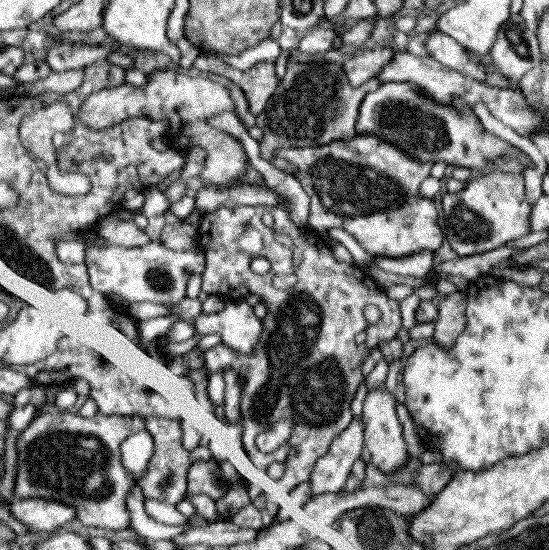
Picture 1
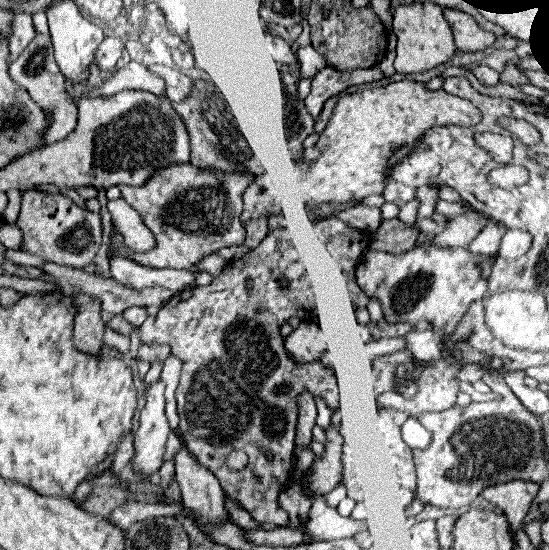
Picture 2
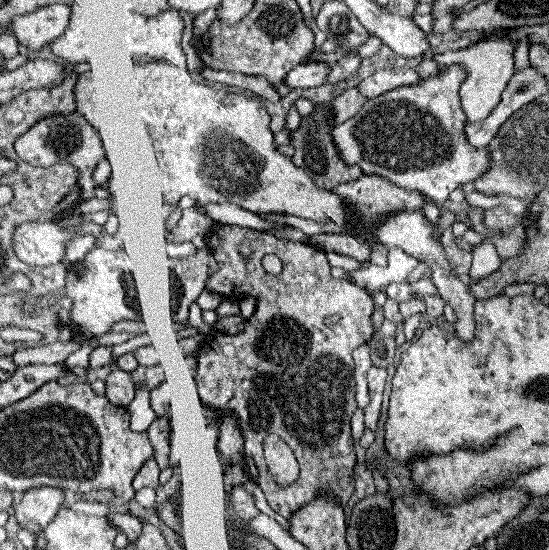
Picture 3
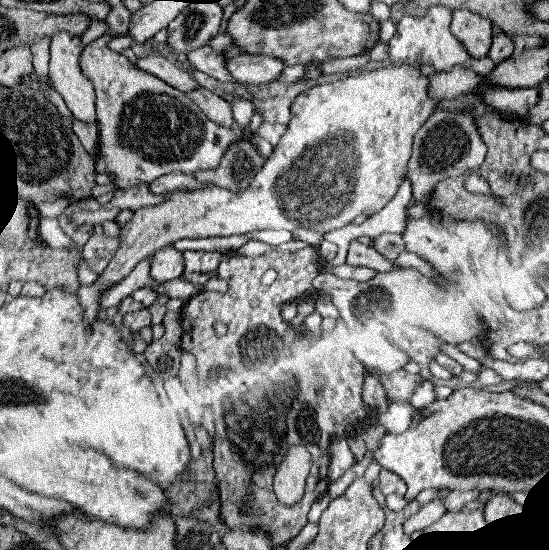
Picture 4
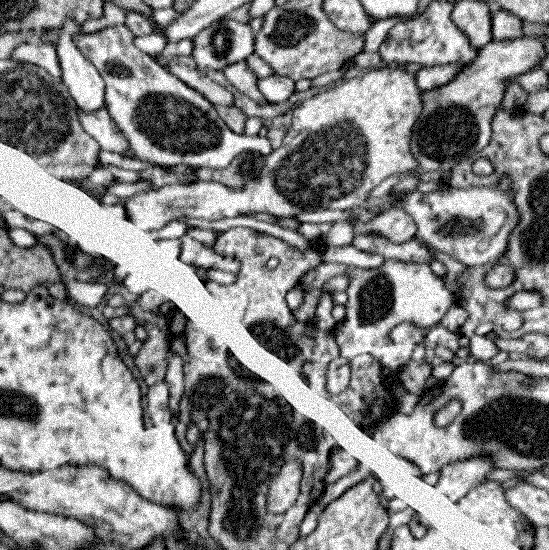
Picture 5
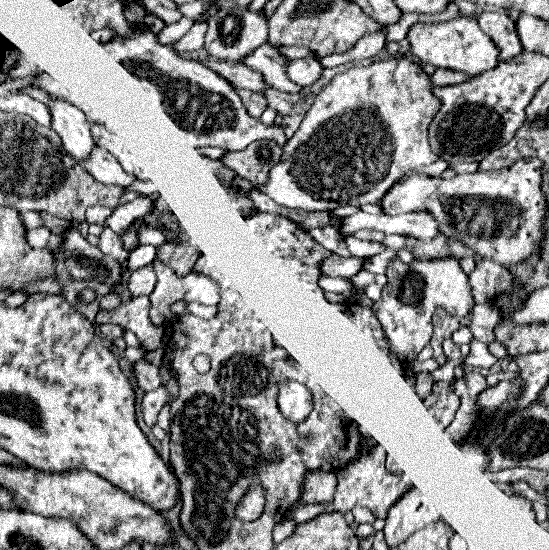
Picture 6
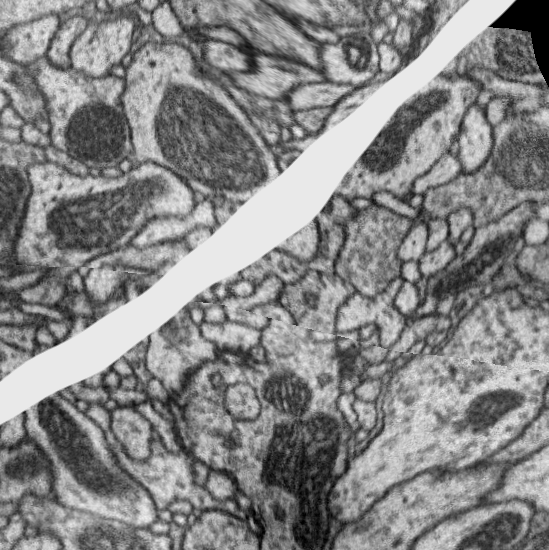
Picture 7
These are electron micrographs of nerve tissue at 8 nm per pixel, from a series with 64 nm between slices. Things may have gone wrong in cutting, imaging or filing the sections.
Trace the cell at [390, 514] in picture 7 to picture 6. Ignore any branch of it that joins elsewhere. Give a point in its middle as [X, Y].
[111, 519]

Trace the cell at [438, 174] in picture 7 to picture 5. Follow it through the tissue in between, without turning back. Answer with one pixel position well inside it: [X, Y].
[110, 137]

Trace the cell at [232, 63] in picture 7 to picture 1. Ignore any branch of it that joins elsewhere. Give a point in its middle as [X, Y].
[319, 41]

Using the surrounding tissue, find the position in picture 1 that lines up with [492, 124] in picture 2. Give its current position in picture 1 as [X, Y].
[70, 122]

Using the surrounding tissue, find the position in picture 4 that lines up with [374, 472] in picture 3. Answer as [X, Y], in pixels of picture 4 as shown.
[195, 486]

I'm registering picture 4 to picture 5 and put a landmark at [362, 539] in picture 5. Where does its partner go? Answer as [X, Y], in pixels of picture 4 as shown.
[365, 538]

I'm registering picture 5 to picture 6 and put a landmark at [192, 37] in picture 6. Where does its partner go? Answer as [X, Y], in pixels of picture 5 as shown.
[177, 46]

